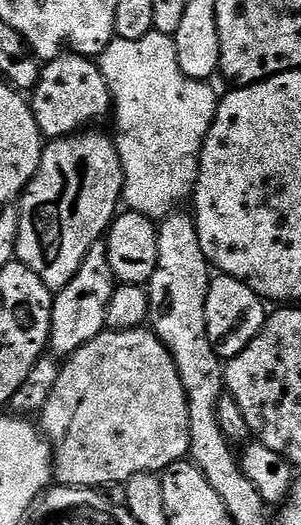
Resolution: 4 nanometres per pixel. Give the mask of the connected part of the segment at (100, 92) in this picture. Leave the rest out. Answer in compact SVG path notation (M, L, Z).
M63 54L58 59L48 60L41 67L41 76L37 86L31 92L33 116L39 125L42 136L46 140L62 139L64 135L75 135L78 131L88 128L96 119L110 114L113 106L113 94L109 91L107 81L103 77L100 66L92 58L84 55Z

